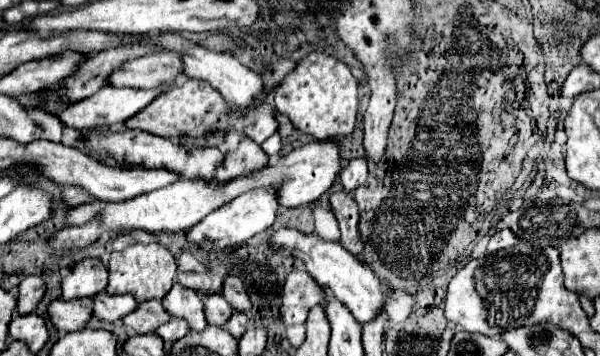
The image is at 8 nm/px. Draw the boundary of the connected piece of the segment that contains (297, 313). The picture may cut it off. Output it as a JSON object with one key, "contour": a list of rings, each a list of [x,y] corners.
{"contour":[[[289,273],[283,295],[279,317],[287,327],[305,325],[311,307],[323,303],[321,287],[307,273]]]}

